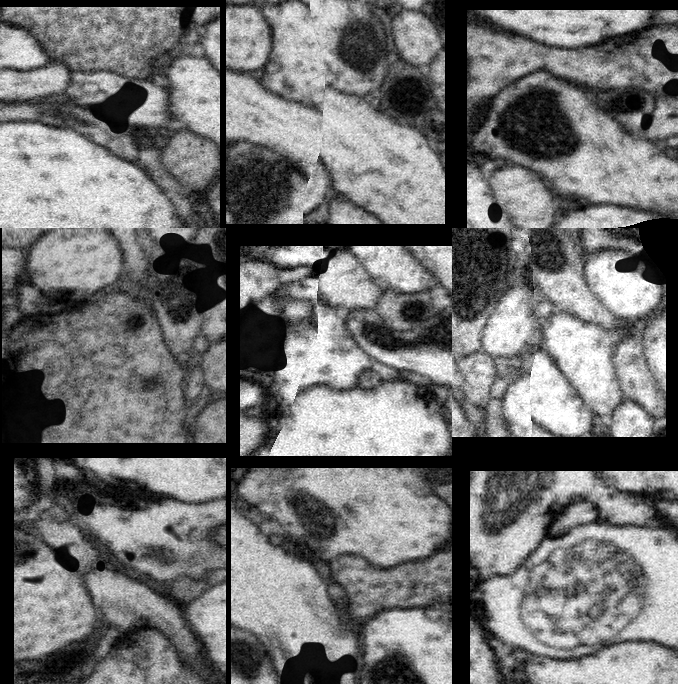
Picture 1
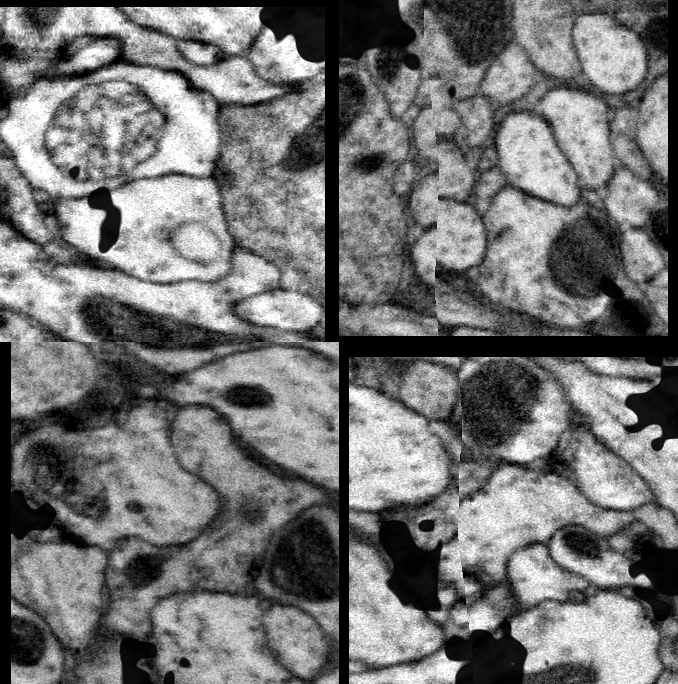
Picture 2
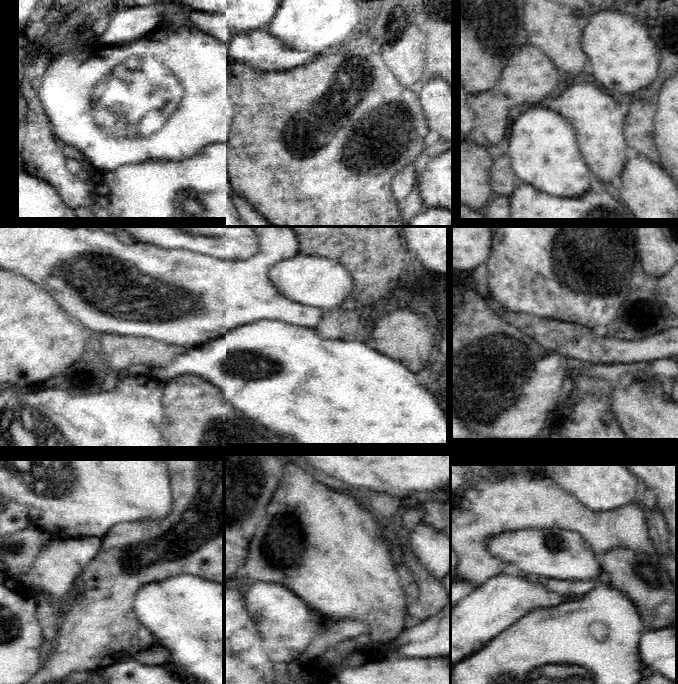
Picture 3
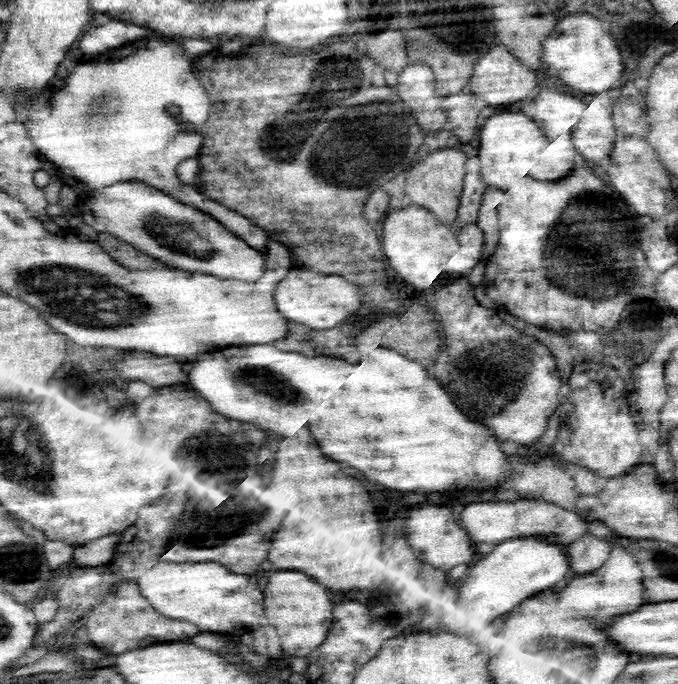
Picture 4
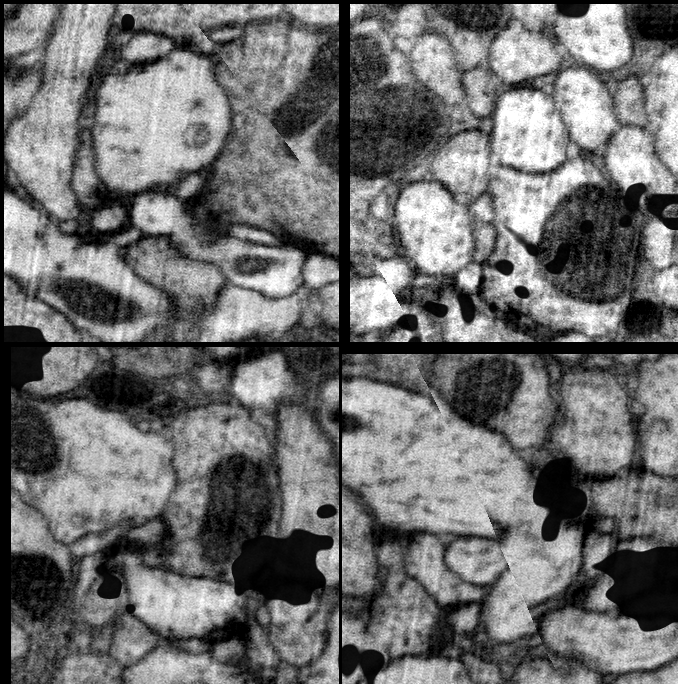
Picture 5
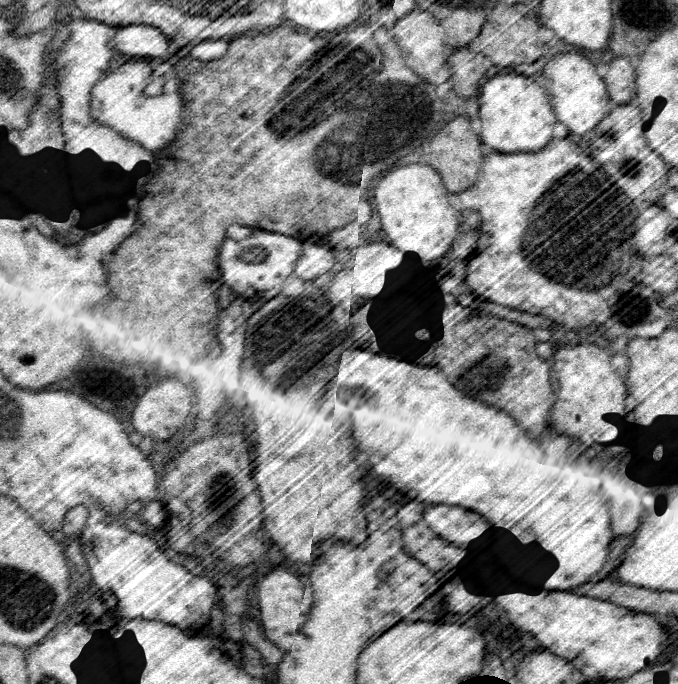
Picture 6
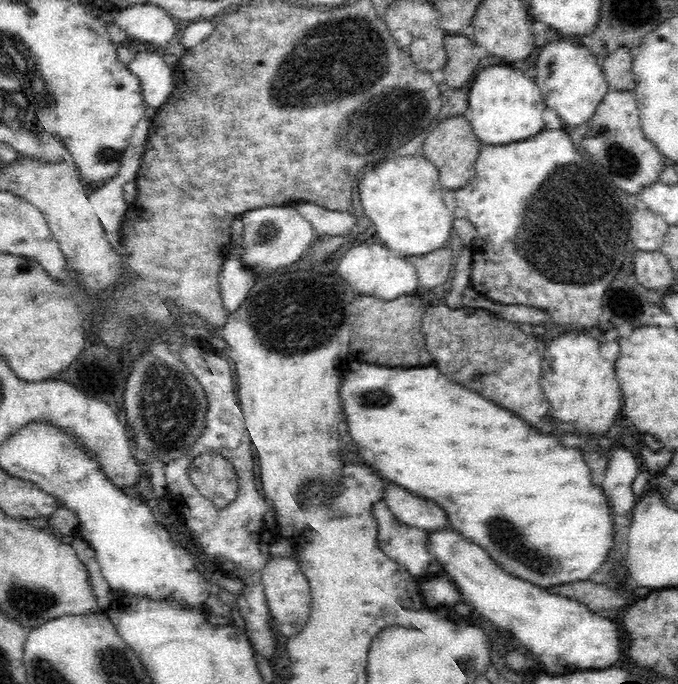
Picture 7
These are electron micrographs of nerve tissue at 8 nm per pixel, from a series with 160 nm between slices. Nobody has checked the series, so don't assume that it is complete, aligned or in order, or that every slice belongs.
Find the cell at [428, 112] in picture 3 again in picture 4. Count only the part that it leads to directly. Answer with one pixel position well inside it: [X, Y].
[416, 87]

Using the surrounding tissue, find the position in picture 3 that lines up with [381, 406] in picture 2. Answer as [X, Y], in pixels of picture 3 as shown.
[363, 364]

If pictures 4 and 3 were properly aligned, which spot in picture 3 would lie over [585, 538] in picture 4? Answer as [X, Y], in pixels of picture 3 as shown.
[580, 560]

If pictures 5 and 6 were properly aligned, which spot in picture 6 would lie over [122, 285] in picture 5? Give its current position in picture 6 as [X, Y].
[103, 279]

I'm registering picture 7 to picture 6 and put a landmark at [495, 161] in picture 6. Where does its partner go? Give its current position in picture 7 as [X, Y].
[492, 164]

